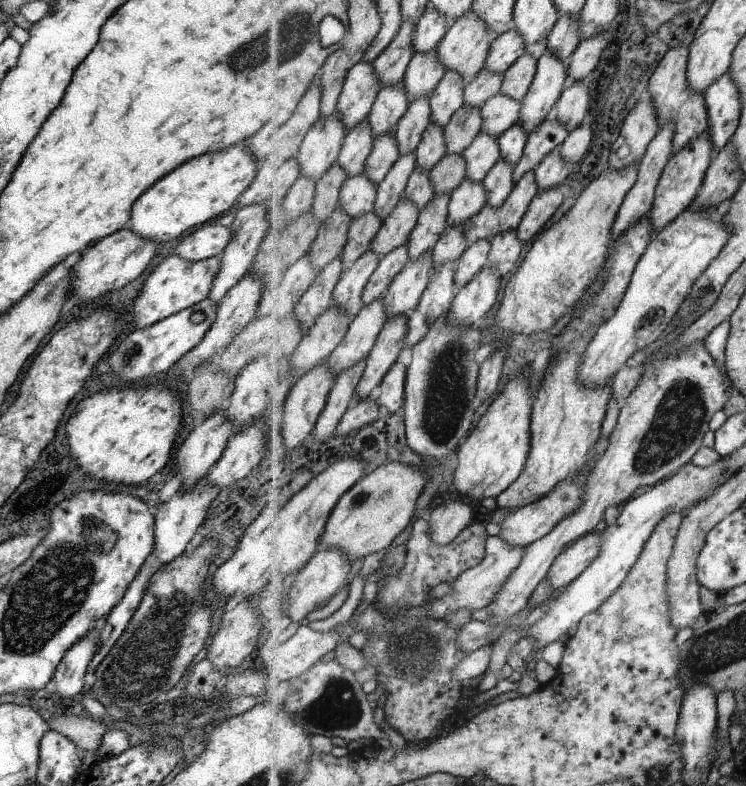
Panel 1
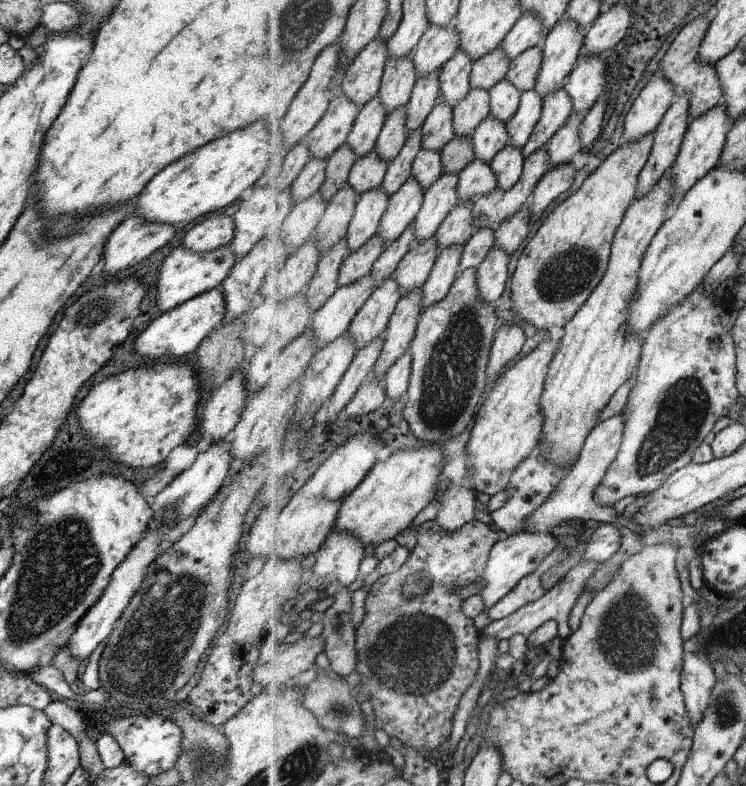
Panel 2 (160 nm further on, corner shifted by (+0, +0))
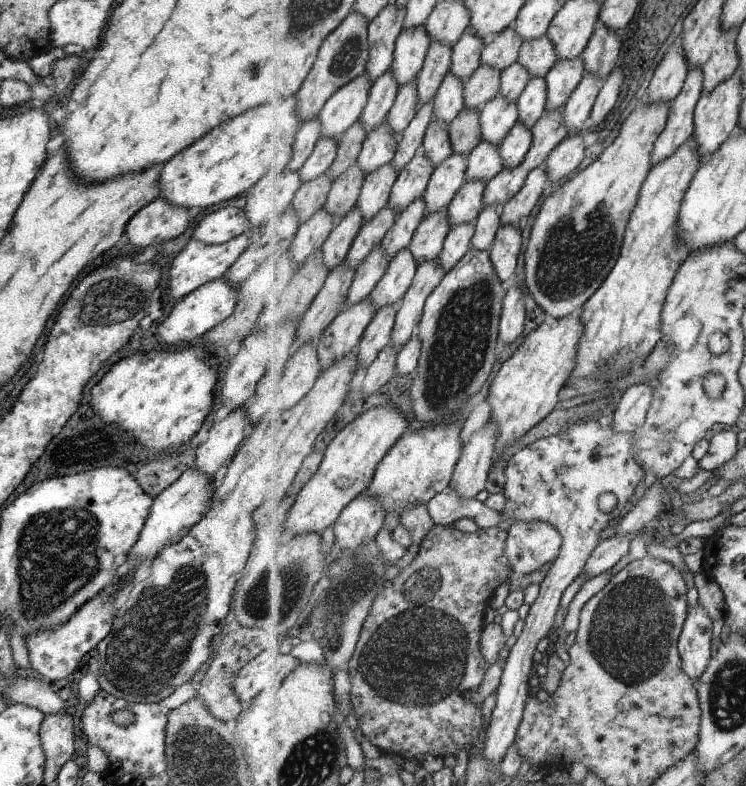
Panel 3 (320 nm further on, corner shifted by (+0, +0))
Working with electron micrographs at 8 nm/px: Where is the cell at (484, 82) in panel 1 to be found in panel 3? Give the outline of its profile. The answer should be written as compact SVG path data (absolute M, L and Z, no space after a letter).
M509 26L503 32L486 42L482 50L482 63L490 64L503 72L518 61L524 38L515 26Z

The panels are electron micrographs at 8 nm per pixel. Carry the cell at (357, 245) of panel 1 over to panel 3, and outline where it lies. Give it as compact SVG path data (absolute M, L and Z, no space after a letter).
M391 163L377 167L367 174L358 200L359 210L364 214L365 220L377 216L381 210L390 204L393 187L398 179L399 171Z

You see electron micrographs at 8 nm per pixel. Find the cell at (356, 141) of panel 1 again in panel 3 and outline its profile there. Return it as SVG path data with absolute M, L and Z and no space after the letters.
M391 68L380 76L370 90L370 97L363 111L362 118L367 132L377 128L387 120L400 91L399 81L395 78Z

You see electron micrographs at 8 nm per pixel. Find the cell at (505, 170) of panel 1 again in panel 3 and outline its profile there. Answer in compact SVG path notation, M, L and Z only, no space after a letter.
M521 121L515 123L499 146L505 167L513 168L525 160L533 137L532 130L528 126Z

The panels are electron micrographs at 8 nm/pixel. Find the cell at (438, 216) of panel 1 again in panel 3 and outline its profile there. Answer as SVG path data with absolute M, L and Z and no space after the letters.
M452 152L451 156L435 168L424 196L429 213L450 206L457 191L468 180L468 160L468 155Z

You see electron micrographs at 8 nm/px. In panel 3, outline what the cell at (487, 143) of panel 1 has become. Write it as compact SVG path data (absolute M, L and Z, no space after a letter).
M499 93L481 110L482 140L500 146L519 120L518 103L509 102L503 94Z

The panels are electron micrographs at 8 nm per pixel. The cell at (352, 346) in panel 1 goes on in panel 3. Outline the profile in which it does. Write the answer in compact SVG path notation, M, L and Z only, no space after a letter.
M410 246L400 250L392 258L385 276L370 296L378 310L384 309L387 305L401 303L405 293L413 284L418 265L418 260Z

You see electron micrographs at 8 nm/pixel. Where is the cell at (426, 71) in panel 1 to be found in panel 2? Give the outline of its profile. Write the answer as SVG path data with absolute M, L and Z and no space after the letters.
M455 22L447 26L430 23L413 54L418 66L418 76L422 77L428 72L441 70L461 48L460 44L460 32Z

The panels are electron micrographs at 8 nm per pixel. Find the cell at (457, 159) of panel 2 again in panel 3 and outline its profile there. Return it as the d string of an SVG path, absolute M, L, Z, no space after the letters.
M465 106L449 126L452 150L455 153L469 155L470 152L482 141L482 128L480 114Z

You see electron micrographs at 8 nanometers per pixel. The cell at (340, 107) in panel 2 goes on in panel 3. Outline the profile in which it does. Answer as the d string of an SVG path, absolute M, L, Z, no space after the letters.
M363 73L329 99L319 116L322 135L340 138L355 122L361 120L370 97L371 86L370 76Z

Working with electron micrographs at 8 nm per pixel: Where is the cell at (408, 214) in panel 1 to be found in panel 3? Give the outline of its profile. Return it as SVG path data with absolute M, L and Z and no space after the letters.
M420 150L399 172L389 204L398 212L397 216L416 198L425 194L434 170L432 160Z

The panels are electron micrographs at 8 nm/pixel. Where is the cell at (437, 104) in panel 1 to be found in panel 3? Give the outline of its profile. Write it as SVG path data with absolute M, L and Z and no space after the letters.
M470 27L452 48L454 55L451 73L455 73L456 77L466 83L482 63L482 50L486 42L487 40L483 40L482 36Z

